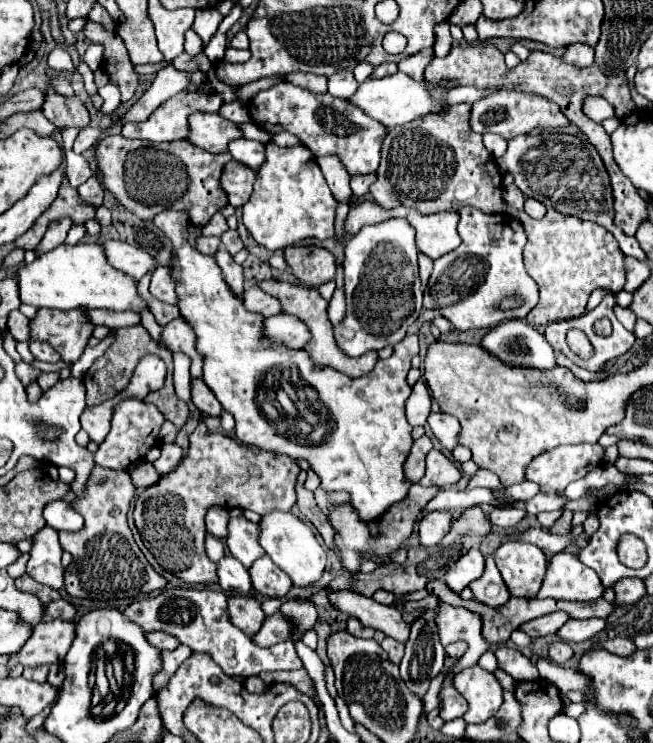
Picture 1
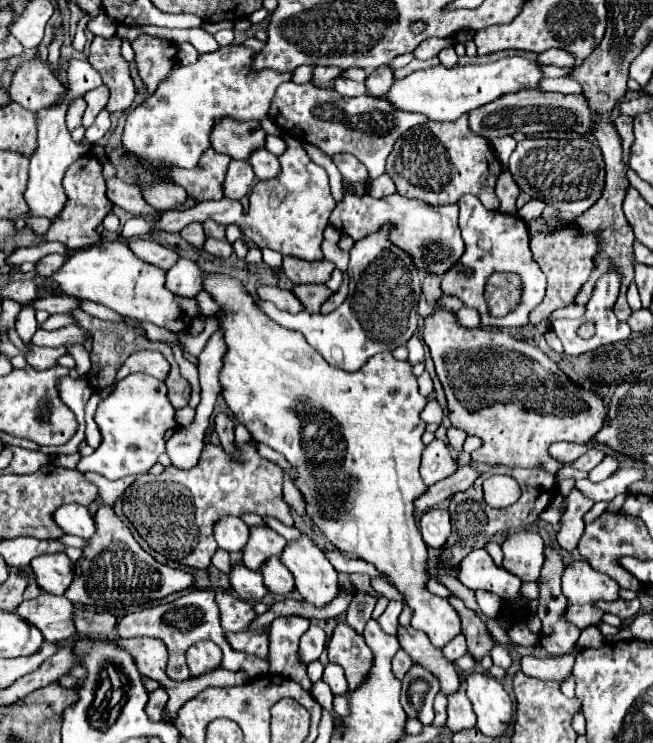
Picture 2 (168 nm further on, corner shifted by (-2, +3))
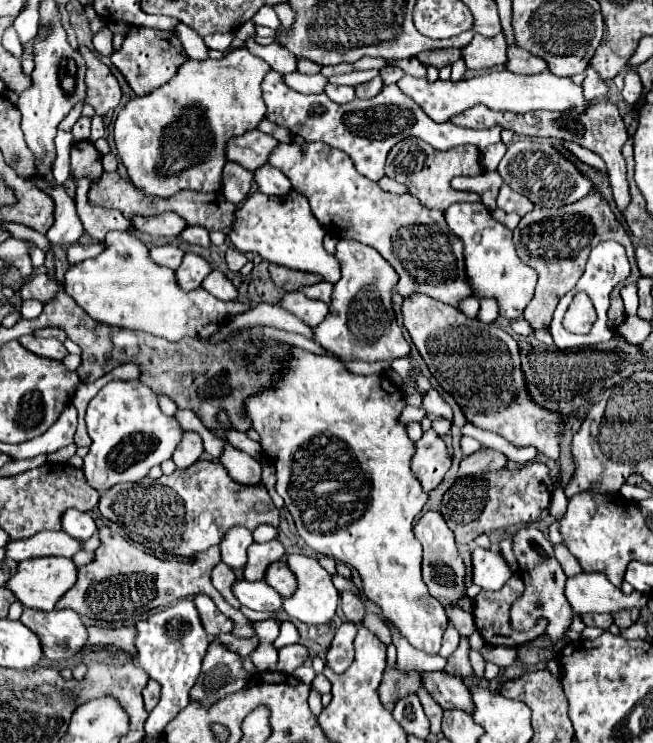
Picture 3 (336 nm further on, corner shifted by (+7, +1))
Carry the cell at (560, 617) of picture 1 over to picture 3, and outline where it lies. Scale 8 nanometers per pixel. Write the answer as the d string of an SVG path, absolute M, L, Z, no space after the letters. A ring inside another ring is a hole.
M586 613L586 615L580 615L580 619L584 621L584 625L602 627L602 629L608 629L612 625L612 615L610 613Z

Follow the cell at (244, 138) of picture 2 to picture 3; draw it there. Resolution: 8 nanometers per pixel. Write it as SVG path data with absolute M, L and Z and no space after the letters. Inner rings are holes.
M252 129L252 131L246 131L244 135L228 139L226 159L240 163L248 171L254 171L268 161L266 155L274 149L274 145L278 145L276 139L272 139L270 135L258 129Z

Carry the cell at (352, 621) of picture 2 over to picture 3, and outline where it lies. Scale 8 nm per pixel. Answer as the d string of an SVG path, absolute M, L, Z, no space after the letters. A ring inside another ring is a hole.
M342 593L342 611L344 611L346 619L350 623L354 623L354 625L360 625L362 617L366 613L362 601L356 595L352 595L352 593Z

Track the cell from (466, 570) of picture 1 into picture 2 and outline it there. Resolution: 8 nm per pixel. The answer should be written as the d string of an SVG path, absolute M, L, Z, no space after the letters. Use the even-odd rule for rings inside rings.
M475 549L461 561L459 581L469 589L483 589L505 600L519 599L522 581L497 567L485 549Z

